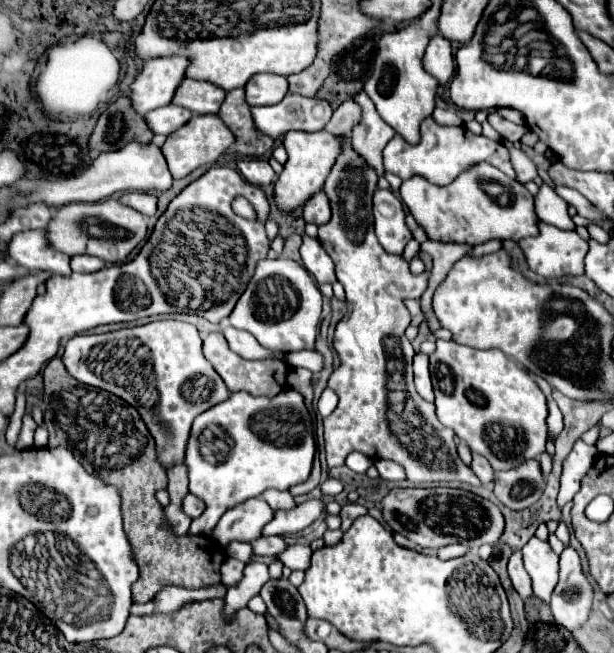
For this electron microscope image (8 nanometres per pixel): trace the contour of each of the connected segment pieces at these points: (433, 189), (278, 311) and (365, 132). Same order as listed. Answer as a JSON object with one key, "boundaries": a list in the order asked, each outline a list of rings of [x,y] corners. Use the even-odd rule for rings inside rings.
{"boundaries":[[[[485,162],[473,164],[473,168],[461,172],[447,186],[435,186],[421,176],[413,176],[401,184],[399,196],[433,242],[477,246],[489,240],[517,242],[537,234],[539,218],[533,210],[533,196],[521,182],[511,180],[499,168]]],[[[265,258],[255,266],[255,274],[237,300],[229,322],[237,330],[251,332],[257,342],[275,352],[315,350],[315,338],[321,318],[323,296],[313,276],[291,258]]],[[[365,90],[353,94],[351,98],[361,108],[361,120],[353,126],[351,144],[369,162],[369,166],[383,174],[381,150],[393,138],[395,132],[393,128],[389,128],[389,124],[385,124],[385,120],[381,120],[381,116],[375,110],[375,104],[369,100]]]]}

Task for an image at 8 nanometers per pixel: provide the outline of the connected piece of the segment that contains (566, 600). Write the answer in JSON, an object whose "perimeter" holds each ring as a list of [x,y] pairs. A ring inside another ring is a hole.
{"perimeter":[[[565,548],[559,558],[559,584],[551,596],[551,612],[559,626],[567,630],[579,628],[591,610],[593,588],[583,576],[579,554],[573,548]]]}

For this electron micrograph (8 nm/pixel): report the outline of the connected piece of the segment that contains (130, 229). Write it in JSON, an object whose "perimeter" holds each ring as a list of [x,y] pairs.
{"perimeter":[[[111,198],[97,204],[65,204],[47,226],[47,242],[51,248],[65,252],[67,256],[99,256],[101,260],[111,264],[121,264],[127,260],[127,256],[137,246],[133,238],[141,238],[139,242],[147,238],[145,216]]]}

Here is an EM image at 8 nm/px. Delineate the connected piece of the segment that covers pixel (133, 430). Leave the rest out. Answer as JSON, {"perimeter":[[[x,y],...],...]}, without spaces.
{"perimeter":[[[55,356],[45,366],[43,378],[45,378],[43,406],[45,406],[45,428],[49,430],[49,446],[69,448],[89,474],[97,474],[101,480],[113,484],[119,490],[125,534],[129,538],[129,544],[133,546],[133,556],[137,560],[137,566],[141,568],[139,580],[131,588],[133,604],[153,600],[153,596],[157,596],[157,592],[169,584],[183,588],[205,588],[217,584],[219,564],[225,562],[225,548],[217,544],[217,540],[211,540],[207,536],[173,536],[171,532],[165,530],[165,526],[161,526],[161,504],[153,498],[153,494],[155,490],[165,488],[167,472],[157,462],[155,442],[149,430],[145,428],[141,416],[137,414],[137,410],[111,392],[77,382],[73,376],[69,376],[59,356]]]}

